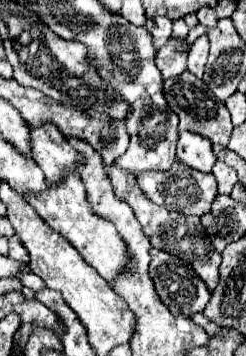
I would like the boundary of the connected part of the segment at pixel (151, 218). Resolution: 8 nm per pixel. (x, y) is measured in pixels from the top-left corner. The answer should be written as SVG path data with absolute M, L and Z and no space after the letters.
M109 165L107 167L107 173L109 173L109 179L113 183L113 189L117 193L119 199L123 199L125 203L131 205L131 209L135 211L135 217L137 221L141 223L143 227L143 233L149 237L151 245L161 249L161 251L167 251L167 253L173 253L177 257L181 257L183 261L187 261L195 271L197 275L207 283L209 291L217 285L219 281L219 263L221 263L221 255L213 251L211 247L211 241L209 241L209 235L205 233L205 227L201 225L199 217L193 217L193 215L183 215L183 213L177 213L177 211L167 211L165 207L159 207L155 205L153 201L149 201L139 185L137 185L137 179L135 175L131 175L127 169L119 169L117 165Z

